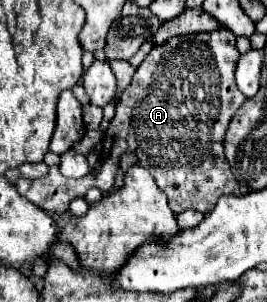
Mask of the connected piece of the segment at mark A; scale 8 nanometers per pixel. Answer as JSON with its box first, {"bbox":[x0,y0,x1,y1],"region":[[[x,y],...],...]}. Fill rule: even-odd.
{"bbox":[16,27,250,215],"region":[[[224,27],[216,29],[212,33],[170,37],[170,41],[154,47],[148,53],[148,57],[136,69],[130,87],[124,91],[122,101],[116,107],[116,115],[110,121],[108,129],[104,131],[100,169],[96,173],[88,173],[86,177],[80,177],[80,179],[62,177],[58,165],[50,167],[46,177],[40,177],[40,179],[28,179],[28,177],[20,175],[16,181],[18,193],[24,195],[26,199],[30,199],[42,211],[60,215],[68,209],[72,199],[84,197],[86,191],[92,187],[98,187],[100,191],[108,193],[114,187],[114,179],[116,179],[116,171],[118,171],[122,153],[132,151],[138,155],[142,167],[152,173],[156,185],[168,197],[168,205],[176,215],[186,209],[210,213],[222,195],[246,195],[250,191],[248,185],[234,179],[228,159],[224,155],[224,135],[226,135],[228,123],[234,117],[234,113],[240,109],[240,105],[246,101],[246,97],[240,93],[240,89],[236,87],[236,81],[234,81],[234,71],[236,71],[238,59],[240,59],[240,53],[236,49],[236,37],[234,37],[234,33],[230,33]]]}

